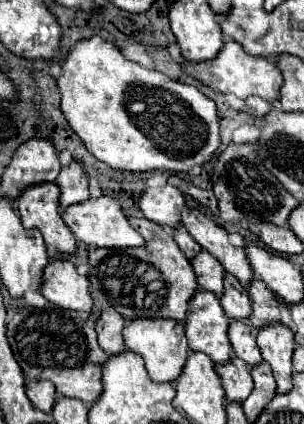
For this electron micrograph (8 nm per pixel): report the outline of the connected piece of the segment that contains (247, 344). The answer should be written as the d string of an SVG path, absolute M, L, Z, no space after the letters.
M231 321L231 325L229 325L229 341L233 345L235 357L243 359L249 367L257 367L263 361L257 343L251 337L251 329L249 329L249 325L245 321Z

